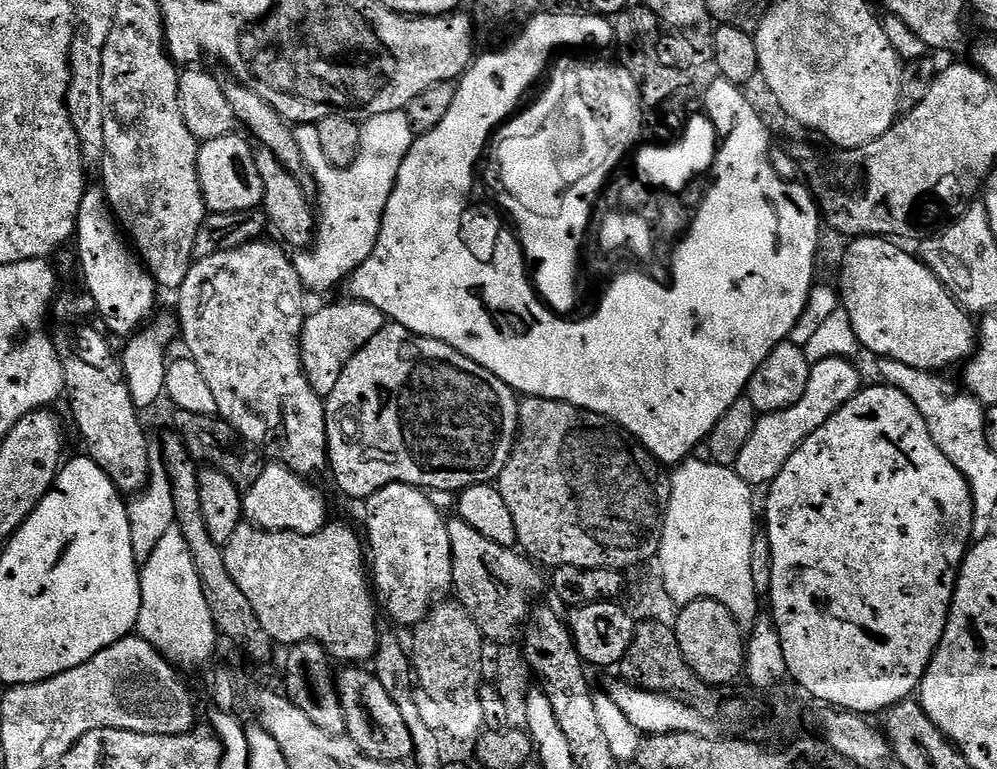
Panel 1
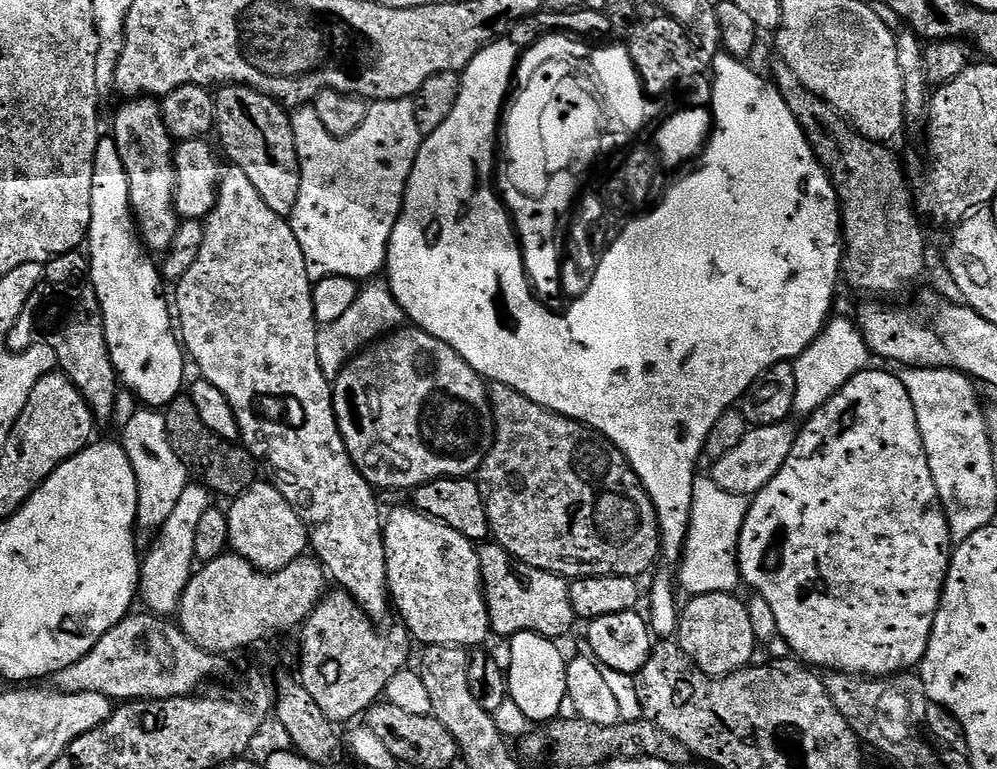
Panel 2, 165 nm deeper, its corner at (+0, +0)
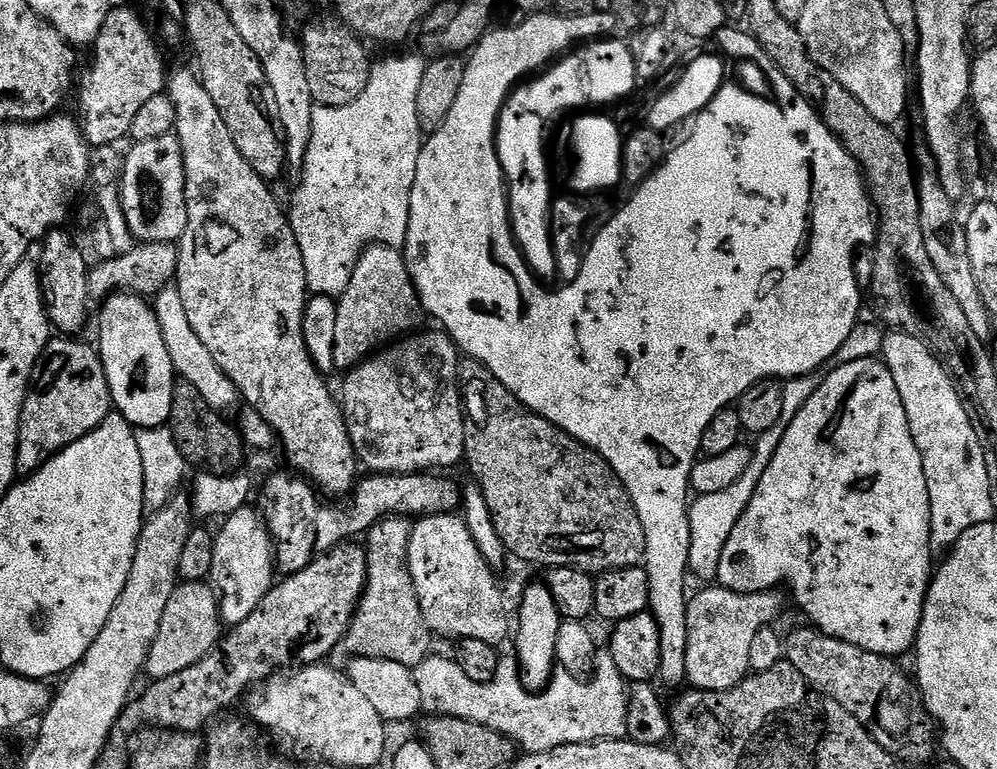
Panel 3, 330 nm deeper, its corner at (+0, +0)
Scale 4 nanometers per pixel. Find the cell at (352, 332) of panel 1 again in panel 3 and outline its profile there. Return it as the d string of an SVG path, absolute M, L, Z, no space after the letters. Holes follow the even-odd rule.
M378 243L365 248L350 278L350 286L346 286L336 306L336 321L330 345L333 367L341 372L355 368L379 346L407 337L417 327L415 324L419 322L420 316L420 297L412 285L401 249L387 248L385 244Z

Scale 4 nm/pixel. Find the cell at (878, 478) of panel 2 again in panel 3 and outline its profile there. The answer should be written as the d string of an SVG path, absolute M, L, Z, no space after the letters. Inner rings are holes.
M883 359L859 360L833 369L828 377L820 380L818 390L814 390L810 402L798 410L794 419L787 421L782 442L778 450L774 450L770 466L766 466L758 482L758 490L754 490L754 498L750 498L742 518L738 518L734 530L730 530L730 538L726 538L726 550L722 550L722 562L718 562L716 580L719 587L729 588L732 592L771 592L779 589L779 584L785 584L792 591L797 606L808 615L807 623L811 627L867 652L900 658L903 652L911 653L916 647L916 635L924 613L924 599L928 597L928 586L934 575L934 553L930 546L930 491L927 489L922 454L915 445L914 435L910 434L906 406L902 406L902 394L898 394L894 374L890 374Z

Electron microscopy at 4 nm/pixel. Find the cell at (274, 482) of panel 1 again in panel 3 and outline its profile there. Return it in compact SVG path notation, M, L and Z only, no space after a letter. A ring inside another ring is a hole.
M245 506L236 512L227 513L224 525L214 536L214 552L212 562L211 587L218 597L218 615L225 625L241 624L250 614L254 614L256 607L266 598L274 583L274 541L268 533L268 526L264 517L255 507Z

